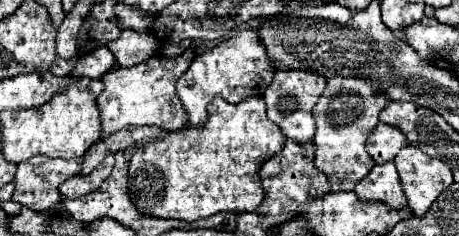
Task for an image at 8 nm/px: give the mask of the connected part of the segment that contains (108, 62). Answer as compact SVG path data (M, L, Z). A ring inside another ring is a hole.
M99 46L99 50L87 54L87 58L83 58L83 62L79 62L79 66L71 72L77 78L87 76L87 78L101 78L105 72L109 72L113 66L117 64L115 54L107 48L107 46Z

